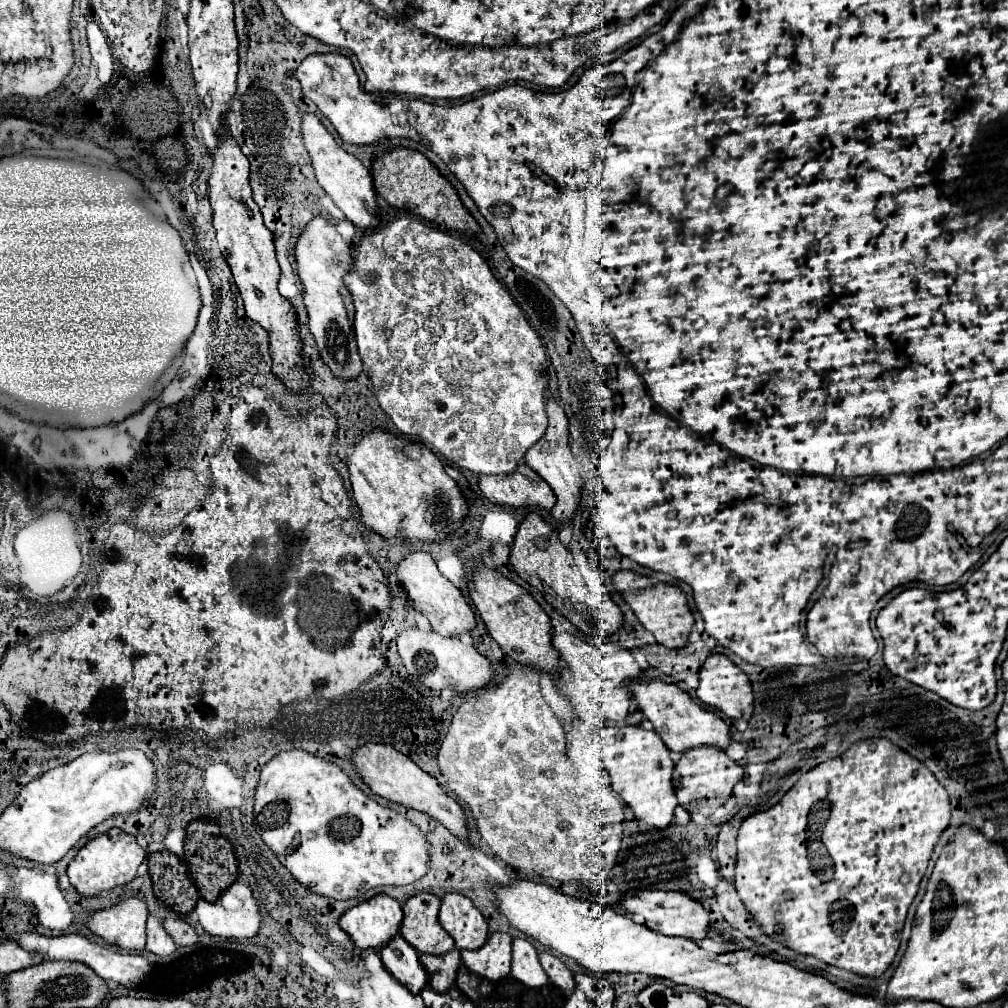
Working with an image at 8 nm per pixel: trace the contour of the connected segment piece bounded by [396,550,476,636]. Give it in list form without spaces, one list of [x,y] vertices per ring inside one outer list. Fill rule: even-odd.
[[[422,550],[408,552],[398,562],[398,566],[396,566],[396,578],[404,586],[404,590],[408,592],[408,596],[412,600],[412,606],[430,620],[432,628],[438,634],[444,634],[444,636],[460,636],[460,634],[470,632],[476,626],[474,614],[472,614],[468,602],[464,600],[462,592],[450,580],[446,580],[440,574],[440,570],[436,568],[434,558],[428,552],[422,552]]]

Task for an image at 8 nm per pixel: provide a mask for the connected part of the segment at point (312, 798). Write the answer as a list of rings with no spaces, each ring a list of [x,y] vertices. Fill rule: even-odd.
[[[306,750],[276,754],[260,774],[256,786],[256,828],[262,840],[274,850],[292,876],[316,894],[346,900],[374,886],[404,886],[420,880],[428,872],[428,838],[402,814],[380,806],[344,776],[336,762],[316,758]]]

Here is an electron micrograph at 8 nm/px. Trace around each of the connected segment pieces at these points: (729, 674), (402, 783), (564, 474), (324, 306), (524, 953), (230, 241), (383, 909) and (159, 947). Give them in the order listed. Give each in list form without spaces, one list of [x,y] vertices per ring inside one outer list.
[[[710,654],[706,658],[706,662],[702,664],[698,676],[700,676],[700,686],[696,690],[696,696],[704,704],[708,704],[708,706],[712,706],[712,708],[716,708],[720,712],[724,712],[728,718],[736,718],[736,720],[738,718],[744,718],[744,720],[750,718],[750,714],[752,714],[752,702],[754,702],[750,680],[726,656],[722,656],[722,654]]]
[[[366,744],[366,746],[362,746],[362,748],[358,748],[354,752],[352,762],[356,764],[356,770],[360,772],[364,782],[372,788],[372,792],[376,792],[378,796],[382,796],[386,800],[404,804],[408,808],[416,808],[420,812],[426,812],[428,816],[440,820],[452,834],[456,834],[458,838],[464,838],[466,842],[470,842],[466,814],[464,814],[462,806],[458,804],[458,800],[454,796],[450,796],[438,784],[438,780],[434,776],[430,776],[422,768],[418,768],[408,756],[404,756],[402,752],[394,750],[392,746]]]
[[[546,394],[546,414],[548,414],[548,428],[546,428],[544,436],[540,438],[540,442],[536,442],[536,446],[532,446],[528,450],[524,460],[554,490],[556,506],[552,508],[552,516],[558,522],[568,522],[572,518],[574,510],[578,508],[578,500],[580,500],[580,474],[578,474],[576,462],[572,458],[572,452],[570,452],[570,444],[568,444],[568,420],[566,420],[566,414],[564,414],[562,406],[550,394]]]
[[[314,214],[314,218],[302,228],[294,256],[298,266],[298,278],[304,286],[302,298],[308,310],[308,326],[310,332],[314,334],[320,356],[330,366],[334,376],[356,378],[362,372],[362,360],[358,356],[354,330],[350,330],[354,318],[354,306],[350,302],[348,290],[340,282],[352,264],[348,242],[338,234],[336,226],[326,216]]]
[[[516,938],[512,942],[512,972],[510,974],[530,988],[538,988],[548,982],[548,974],[538,962],[538,952],[532,946],[532,942],[528,942],[526,938]]]
[[[224,130],[224,134],[216,138],[216,148],[212,152],[212,168],[208,176],[208,198],[214,210],[216,240],[220,244],[220,250],[228,254],[226,262],[232,270],[234,282],[244,300],[246,316],[264,326],[270,334],[274,374],[280,376],[290,390],[298,392],[306,388],[308,376],[300,356],[302,344],[296,332],[296,314],[292,312],[294,308],[276,290],[280,268],[274,254],[272,232],[264,226],[262,214],[256,202],[252,200],[248,170],[250,170],[248,158],[242,154],[240,146],[236,146],[230,130]]]
[[[378,894],[348,908],[340,918],[340,928],[350,934],[358,948],[382,948],[398,934],[400,922],[402,908],[398,900]]]
[[[150,914],[148,916],[148,940],[146,940],[146,950],[158,956],[168,956],[176,950],[176,944],[172,942],[172,936],[164,932],[164,922]]]

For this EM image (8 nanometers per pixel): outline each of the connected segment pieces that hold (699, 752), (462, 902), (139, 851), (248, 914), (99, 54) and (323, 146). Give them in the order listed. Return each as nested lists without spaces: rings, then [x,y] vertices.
[[[696,746],[696,750],[688,750],[674,766],[674,790],[680,806],[688,812],[704,812],[710,814],[732,794],[732,788],[738,780],[742,780],[744,768],[726,756],[724,750],[716,750],[714,746]]]
[[[450,892],[442,898],[440,924],[460,950],[478,950],[488,938],[488,924],[470,898]]]
[[[112,828],[110,832],[96,836],[84,848],[78,850],[76,858],[68,864],[70,884],[82,896],[98,896],[102,890],[110,890],[114,886],[122,886],[122,884],[134,880],[136,870],[146,860],[146,856],[148,856],[148,852],[136,842],[136,838]]]
[[[236,882],[224,894],[220,894],[220,898],[216,902],[206,902],[200,898],[196,904],[196,916],[208,934],[222,936],[222,938],[240,938],[240,940],[252,938],[252,936],[256,936],[256,932],[260,930],[260,924],[262,924],[260,904],[254,898],[250,884],[246,884],[246,882]]]
[[[90,22],[86,26],[86,38],[88,38],[88,48],[92,54],[92,60],[98,66],[98,78],[100,78],[100,82],[106,84],[112,76],[112,56],[110,56],[106,36],[102,34],[102,30],[98,28],[96,22]]]
[[[306,114],[302,118],[302,138],[312,158],[318,184],[326,190],[326,194],[334,200],[334,204],[346,214],[346,218],[352,224],[356,224],[358,228],[374,228],[378,204],[376,204],[374,184],[368,168],[358,158],[348,154],[342,146],[338,146],[334,136],[320,124],[320,120],[314,114]]]

